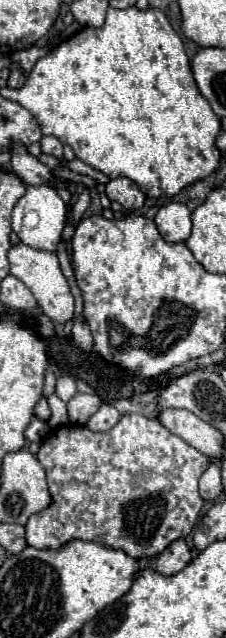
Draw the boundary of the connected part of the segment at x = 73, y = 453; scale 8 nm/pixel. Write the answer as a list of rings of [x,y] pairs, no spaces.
[[[124,414],[120,422],[106,432],[90,432],[86,426],[56,428],[36,454],[46,470],[52,502],[26,522],[26,544],[32,548],[58,548],[68,540],[92,540],[110,548],[120,548],[134,558],[152,558],[174,540],[186,538],[204,506],[198,490],[200,476],[210,466],[210,458],[166,430],[158,420],[142,414]]]

